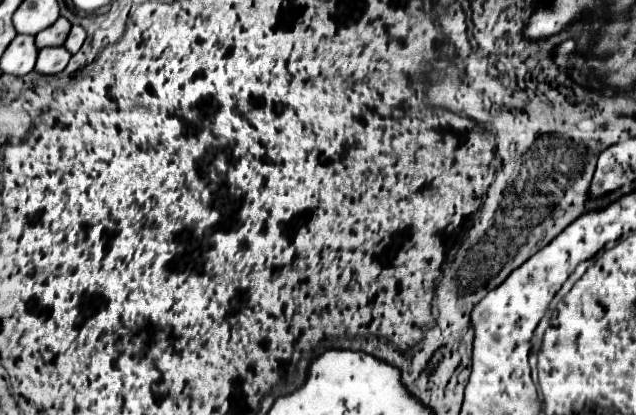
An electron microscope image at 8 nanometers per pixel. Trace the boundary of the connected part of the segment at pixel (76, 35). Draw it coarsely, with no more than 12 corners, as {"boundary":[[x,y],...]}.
{"boundary":[[73,25],[65,47],[71,53],[81,49],[87,31],[81,25]]}

